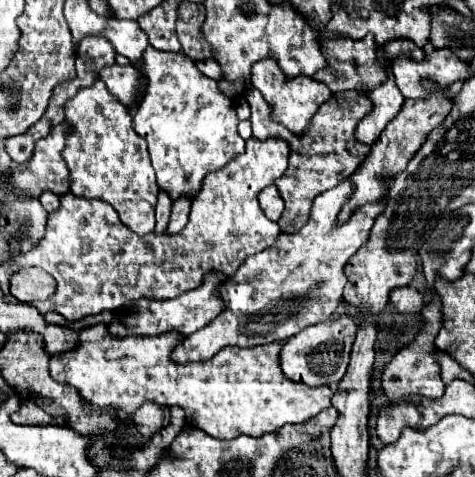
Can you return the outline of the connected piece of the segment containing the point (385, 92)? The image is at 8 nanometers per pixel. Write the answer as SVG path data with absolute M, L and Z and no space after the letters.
M384 80L380 88L374 88L372 92L368 92L368 98L372 100L372 110L368 112L368 116L360 120L354 134L356 134L356 140L370 146L376 142L376 138L386 128L386 124L398 114L404 102L404 96L400 96L400 90L396 88L394 80Z

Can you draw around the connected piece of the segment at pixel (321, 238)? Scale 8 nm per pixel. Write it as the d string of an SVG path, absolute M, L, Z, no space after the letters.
M344 178L336 188L316 196L312 204L310 220L304 224L304 228L298 234L280 234L272 248L266 248L264 252L250 256L238 268L238 272L232 278L228 278L226 284L222 284L220 296L224 298L226 308L220 312L220 316L216 316L216 320L200 328L200 332L194 332L192 336L188 336L188 340L182 340L180 346L176 346L176 350L172 352L172 358L176 362L208 360L224 346L258 346L258 344L270 344L276 340L280 342L298 334L306 326L326 322L342 304L342 290L348 280L344 276L344 264L348 264L348 260L360 250L360 246L366 244L374 218L386 208L386 196L384 196L378 202L370 202L362 208L356 208L348 218L348 222L340 224L338 214L340 214L340 208L348 202L350 194L352 194L352 180Z

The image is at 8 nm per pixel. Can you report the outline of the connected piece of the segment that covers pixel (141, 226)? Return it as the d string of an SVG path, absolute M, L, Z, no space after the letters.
M96 80L92 88L82 88L64 108L72 132L66 138L62 156L70 170L72 192L82 198L108 202L120 220L138 236L154 232L154 204L160 188L156 188L156 176L152 164L148 164L148 146L132 128L130 110L108 92L102 80Z

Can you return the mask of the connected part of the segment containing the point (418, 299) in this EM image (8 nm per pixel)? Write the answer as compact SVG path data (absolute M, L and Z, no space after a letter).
M404 286L404 288L396 288L390 292L390 300L394 304L394 308L400 312L400 314L408 314L408 316L416 316L422 306L424 306L424 298L418 290L410 288L410 286Z

